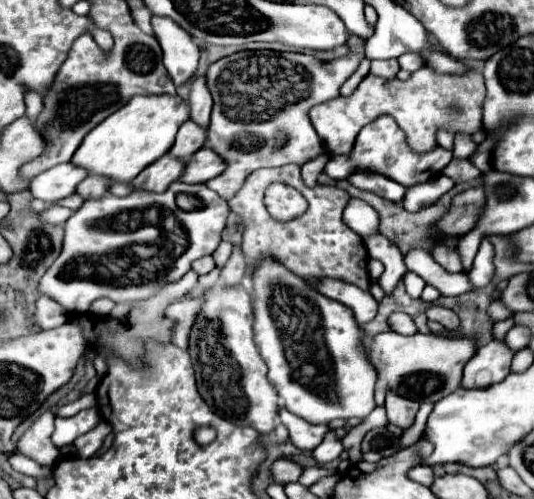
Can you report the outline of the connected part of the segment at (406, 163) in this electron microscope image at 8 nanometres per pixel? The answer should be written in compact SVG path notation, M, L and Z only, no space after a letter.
M380 115L376 121L368 123L358 139L356 139L356 145L352 149L350 155L334 155L328 159L326 167L324 167L324 173L332 179L346 179L350 173L358 171L358 169L370 169L370 171L376 171L380 175L386 175L390 179L394 179L396 183L404 185L404 187L412 187L416 183L424 183L424 181L430 181L432 177L436 177L436 173L440 175L442 169L450 163L452 159L452 151L446 151L442 147L436 147L432 153L426 153L426 155L416 155L408 149L406 145L406 137L404 137L404 131L396 125L396 121L390 117L390 115Z

